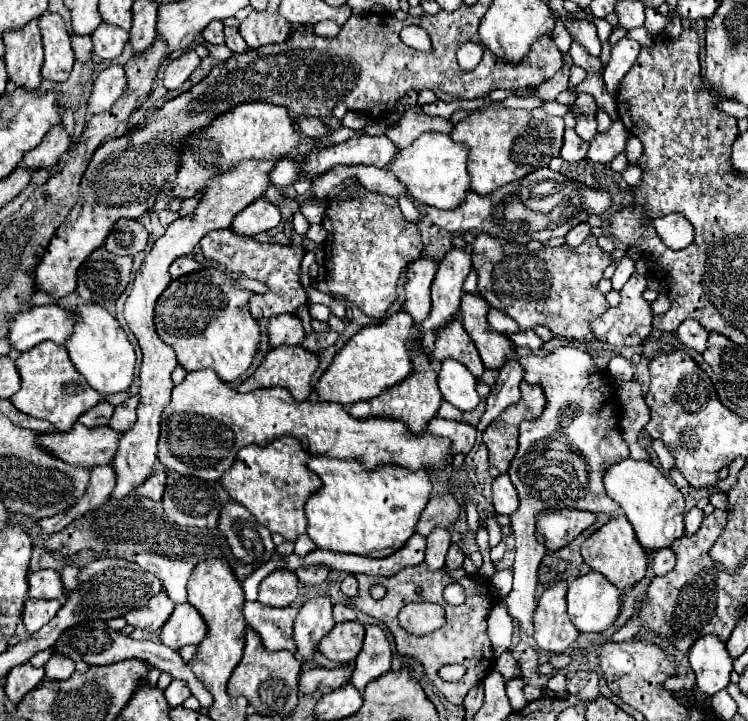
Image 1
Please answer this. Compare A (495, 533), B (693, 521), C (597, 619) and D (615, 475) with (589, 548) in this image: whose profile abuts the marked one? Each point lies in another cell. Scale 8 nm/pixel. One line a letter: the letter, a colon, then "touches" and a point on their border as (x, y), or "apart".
A: apart
B: apart
C: touches (608, 580)
D: touches (634, 532)

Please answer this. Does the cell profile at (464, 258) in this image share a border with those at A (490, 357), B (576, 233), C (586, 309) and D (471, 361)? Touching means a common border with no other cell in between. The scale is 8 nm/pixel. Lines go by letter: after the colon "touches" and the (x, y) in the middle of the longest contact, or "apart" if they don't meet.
A: touches (460, 303)
B: apart
C: touches (471, 259)
D: touches (443, 324)

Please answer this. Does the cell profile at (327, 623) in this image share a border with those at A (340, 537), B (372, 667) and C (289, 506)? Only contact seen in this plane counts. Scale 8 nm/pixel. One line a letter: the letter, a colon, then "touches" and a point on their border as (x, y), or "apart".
A: apart
B: apart
C: apart

